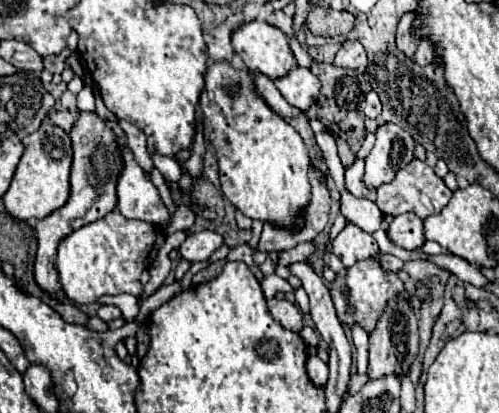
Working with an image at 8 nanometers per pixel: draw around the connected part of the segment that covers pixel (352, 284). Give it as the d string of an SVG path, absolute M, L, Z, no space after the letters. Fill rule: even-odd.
M367 259L367 261L359 261L357 265L353 265L351 269L347 269L347 277L337 277L333 281L333 289L331 289L331 297L333 297L333 303L335 303L335 309L337 309L337 315L343 323L351 325L351 323L359 323L365 331L373 331L375 329L375 323L379 319L379 315L383 313L385 305L389 299L393 297L405 297L405 299L413 299L415 301L423 301L427 297L427 291L423 287L417 287L415 289L415 295L409 295L399 279L397 273L387 273L379 267L377 261L373 259ZM345 289L349 291L349 295L345 295ZM353 305L353 313L347 311L347 307Z

